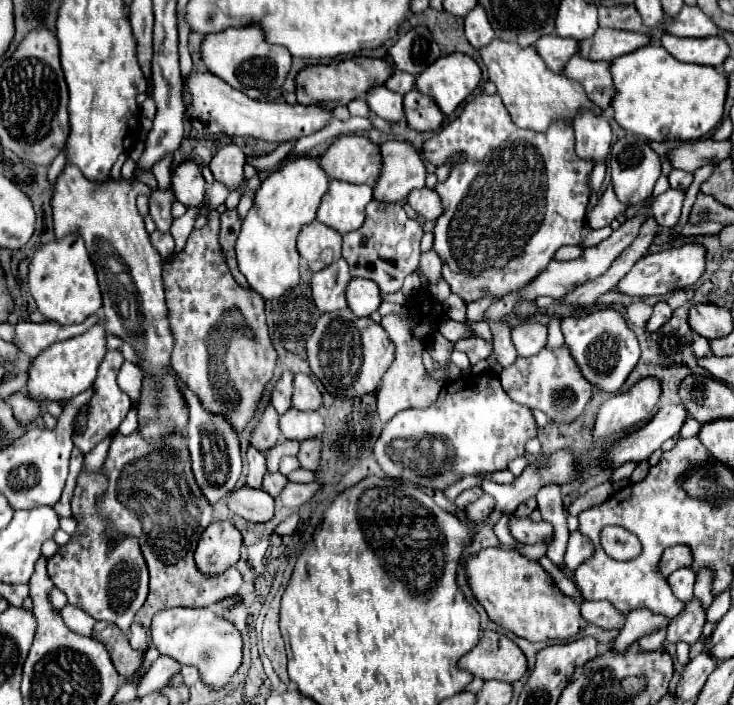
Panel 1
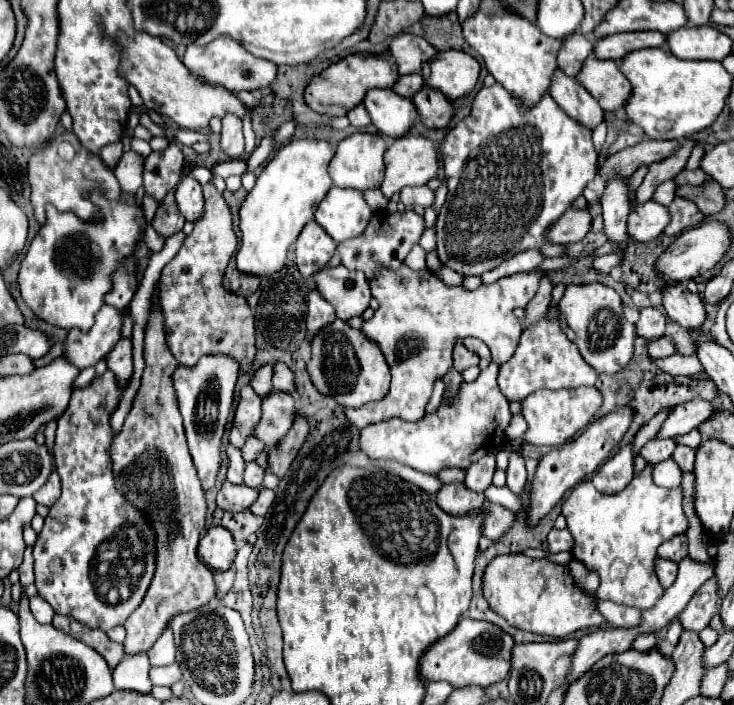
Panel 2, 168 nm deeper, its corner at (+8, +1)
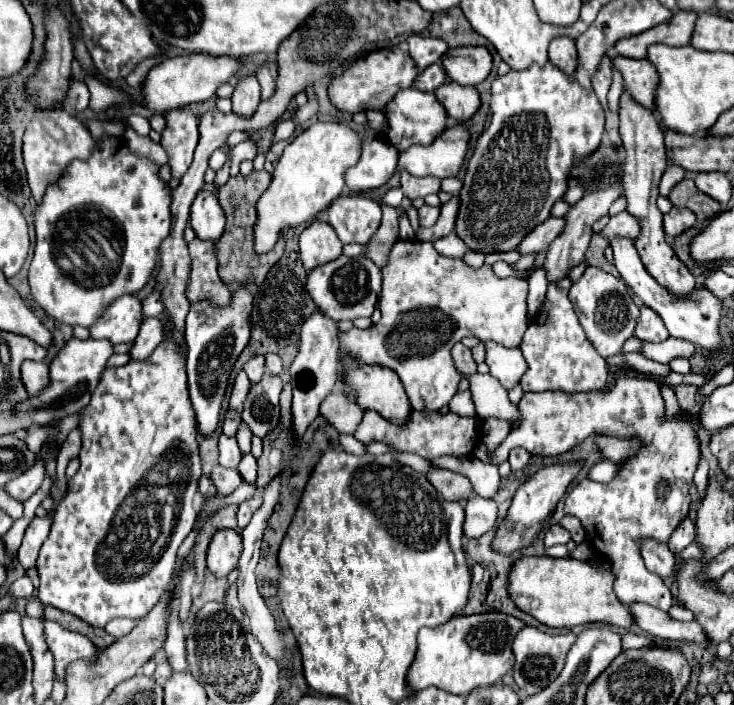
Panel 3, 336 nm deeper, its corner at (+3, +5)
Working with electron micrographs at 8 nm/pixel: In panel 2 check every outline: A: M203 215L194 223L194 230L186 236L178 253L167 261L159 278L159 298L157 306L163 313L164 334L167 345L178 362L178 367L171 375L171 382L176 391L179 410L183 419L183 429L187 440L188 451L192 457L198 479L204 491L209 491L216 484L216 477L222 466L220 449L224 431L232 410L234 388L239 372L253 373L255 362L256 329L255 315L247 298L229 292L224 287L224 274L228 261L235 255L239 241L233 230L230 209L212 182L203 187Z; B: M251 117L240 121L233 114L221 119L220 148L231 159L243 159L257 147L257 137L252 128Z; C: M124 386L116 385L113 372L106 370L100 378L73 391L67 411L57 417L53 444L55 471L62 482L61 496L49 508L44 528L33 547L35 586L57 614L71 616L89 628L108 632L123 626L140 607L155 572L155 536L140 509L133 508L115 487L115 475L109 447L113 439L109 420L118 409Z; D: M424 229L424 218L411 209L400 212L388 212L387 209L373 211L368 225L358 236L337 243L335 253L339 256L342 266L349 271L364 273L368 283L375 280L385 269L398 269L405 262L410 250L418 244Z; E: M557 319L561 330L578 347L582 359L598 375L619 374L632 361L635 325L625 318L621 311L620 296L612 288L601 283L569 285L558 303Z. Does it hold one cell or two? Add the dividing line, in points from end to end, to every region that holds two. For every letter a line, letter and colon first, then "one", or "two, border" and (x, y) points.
A: two, border (179, 366), (191, 367), (204, 355), (221, 354), (230, 356), (238, 364), (239, 371)
B: two, border (243, 121), (242, 135), (244, 153), (246, 155)
C: one
D: one
E: one

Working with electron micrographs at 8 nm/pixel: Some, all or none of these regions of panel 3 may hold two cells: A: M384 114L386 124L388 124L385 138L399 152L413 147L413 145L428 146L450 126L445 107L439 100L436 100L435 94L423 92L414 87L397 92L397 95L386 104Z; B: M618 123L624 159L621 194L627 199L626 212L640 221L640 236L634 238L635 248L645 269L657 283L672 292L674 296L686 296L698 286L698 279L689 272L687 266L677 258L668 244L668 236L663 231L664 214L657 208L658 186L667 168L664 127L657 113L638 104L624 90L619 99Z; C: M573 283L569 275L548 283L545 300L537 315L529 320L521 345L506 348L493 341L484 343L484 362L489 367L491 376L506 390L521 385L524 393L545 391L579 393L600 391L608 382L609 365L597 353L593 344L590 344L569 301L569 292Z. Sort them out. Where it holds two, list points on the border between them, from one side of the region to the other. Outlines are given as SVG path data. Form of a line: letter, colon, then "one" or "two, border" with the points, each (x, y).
A: one
B: one
C: two, border (518, 347), (527, 364), (525, 371), (517, 381), (518, 384)

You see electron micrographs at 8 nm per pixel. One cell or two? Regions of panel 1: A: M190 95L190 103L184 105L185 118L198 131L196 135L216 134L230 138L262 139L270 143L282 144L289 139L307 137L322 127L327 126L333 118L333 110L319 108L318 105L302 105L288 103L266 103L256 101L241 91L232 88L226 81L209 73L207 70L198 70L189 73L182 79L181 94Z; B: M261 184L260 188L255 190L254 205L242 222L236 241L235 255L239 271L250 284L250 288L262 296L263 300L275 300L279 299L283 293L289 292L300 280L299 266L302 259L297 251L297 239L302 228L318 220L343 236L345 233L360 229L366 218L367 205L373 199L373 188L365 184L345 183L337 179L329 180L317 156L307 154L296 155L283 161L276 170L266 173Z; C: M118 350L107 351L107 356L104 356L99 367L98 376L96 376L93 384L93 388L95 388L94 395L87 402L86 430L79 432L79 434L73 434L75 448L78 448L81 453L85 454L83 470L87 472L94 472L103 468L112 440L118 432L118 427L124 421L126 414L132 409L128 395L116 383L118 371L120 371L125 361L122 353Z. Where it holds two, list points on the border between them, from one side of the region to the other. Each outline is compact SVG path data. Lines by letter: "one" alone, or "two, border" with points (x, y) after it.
A: one
B: two, border (330, 180), (327, 191), (319, 202), (316, 212), (317, 219)
C: two, border (114, 434), (107, 435), (85, 454)

